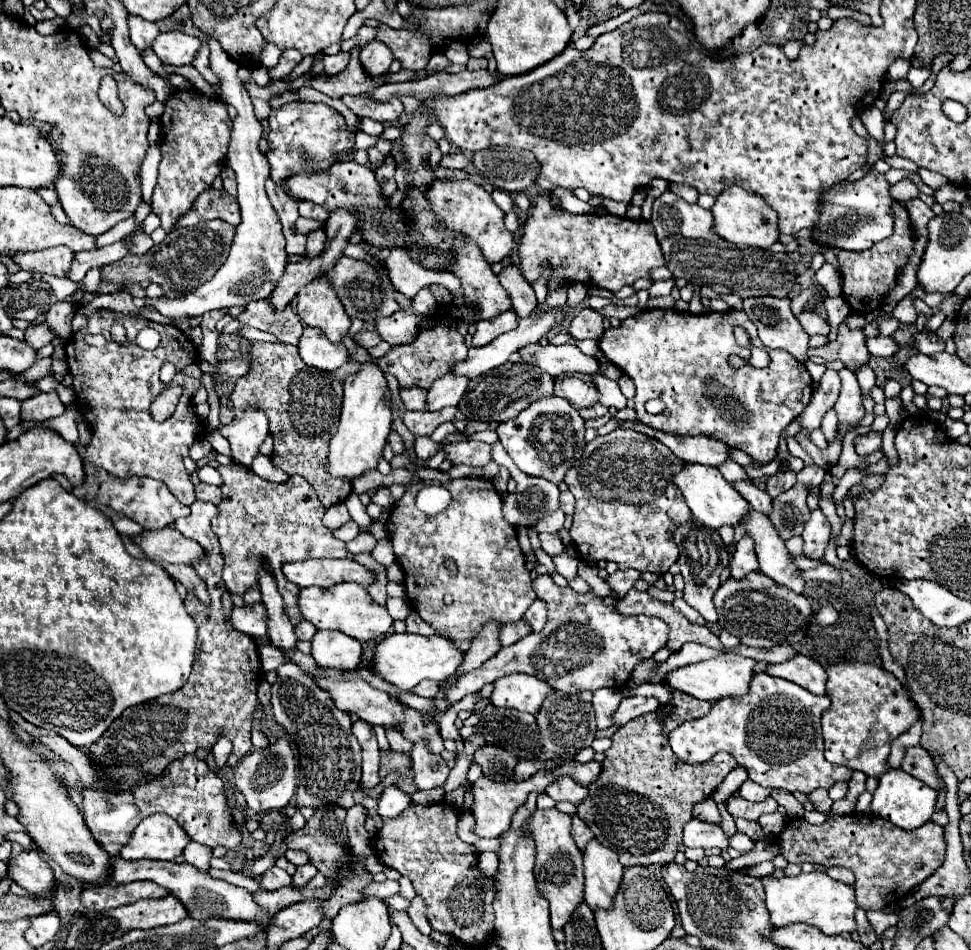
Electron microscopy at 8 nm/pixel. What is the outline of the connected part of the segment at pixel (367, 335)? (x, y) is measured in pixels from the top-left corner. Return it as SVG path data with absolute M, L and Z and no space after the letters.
M360 331L360 333L356 333L354 341L358 341L360 345L364 345L364 349L370 349L370 347L376 347L378 343L382 343L380 335L374 333L374 331Z

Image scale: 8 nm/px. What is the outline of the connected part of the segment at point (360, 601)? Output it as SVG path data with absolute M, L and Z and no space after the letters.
M340 583L328 589L322 587L308 587L300 591L300 611L304 619L308 619L316 629L328 629L328 631L342 631L348 637L358 639L360 643L366 643L370 639L382 637L392 627L394 619L388 615L384 607L374 603L368 595L368 591L362 585L356 583Z

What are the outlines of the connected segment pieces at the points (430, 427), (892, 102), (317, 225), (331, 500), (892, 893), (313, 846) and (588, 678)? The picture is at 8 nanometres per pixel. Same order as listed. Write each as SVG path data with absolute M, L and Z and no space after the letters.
M448 407L442 411L406 411L402 419L406 427L412 431L412 435L432 435L440 423L466 417L456 407Z
M912 89L907 92L896 91L893 94L891 94L890 98L887 101L887 108L884 112L885 121L888 121L886 120L888 116L893 115L893 113L900 107L900 105L903 103L904 99L908 95L912 95L916 92L917 92L916 89Z
M300 217L298 221L296 221L296 231L298 233L304 233L304 235L308 235L310 231L316 231L316 229L324 229L324 221L316 221L316 219L304 219L304 217Z
M254 341L250 347L252 355L252 369L248 375L240 377L230 399L234 403L234 415L236 419L244 415L246 407L258 407L266 413L270 419L270 435L274 439L274 453L272 453L272 463L276 469L288 473L288 475L302 475L318 493L318 499L322 505L328 509L336 503L342 503L348 499L352 493L352 485L346 479L338 479L328 473L328 441L336 433L336 425L340 419L342 411L342 383L334 377L332 371L322 371L322 369L312 369L306 365L300 355L298 347L290 343L264 343L264 341Z
M834 815L828 817L822 825L810 825L806 819L792 819L788 821L788 825L782 829L782 833L778 835L778 847L780 847L780 855L794 865L800 865L804 861L808 863L820 863L824 867L848 867L854 871L856 875L856 901L862 909L884 909L884 905L892 905L898 903L902 895L906 895L910 889L914 889L916 885L920 885L924 879L928 879L944 861L944 851L946 851L946 843L944 843L944 829L938 827L936 823L928 821L924 823L924 827L918 827L914 831L904 831L888 821L884 821L882 817L876 815Z
M328 805L324 809L316 809L312 819L298 831L286 831L290 819L284 815L284 811L272 811L272 813L264 813L260 827L268 833L274 831L276 835L282 835L282 841L288 845L288 849L300 849L306 851L310 855L310 861L318 867L318 871L322 871L328 879L334 879L336 887L334 887L334 895L328 899L328 919L334 919L338 915L338 911L344 905L356 903L366 899L368 895L362 893L370 883L372 883L372 875L366 871L362 857L356 857L352 853L352 849L348 847L348 835L344 829L344 817L346 811L336 807L336 805Z
M548 573L534 579L534 591L548 603L548 621L540 633L530 633L510 647L502 647L488 663L476 671L456 675L454 683L444 681L446 705L454 705L462 697L480 691L486 683L492 683L510 673L526 673L548 681L558 691L578 693L580 689L596 691L600 687L622 687L634 665L646 657L652 657L668 641L670 629L658 617L636 615L620 617L614 607L606 607L594 593L580 595L570 587L558 587Z

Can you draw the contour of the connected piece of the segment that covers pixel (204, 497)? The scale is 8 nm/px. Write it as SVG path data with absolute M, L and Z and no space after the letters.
M200 483L200 485L196 485L196 499L198 499L198 501L210 501L210 503L218 505L220 499L222 499L222 491L220 491L220 487L216 487L216 485Z

